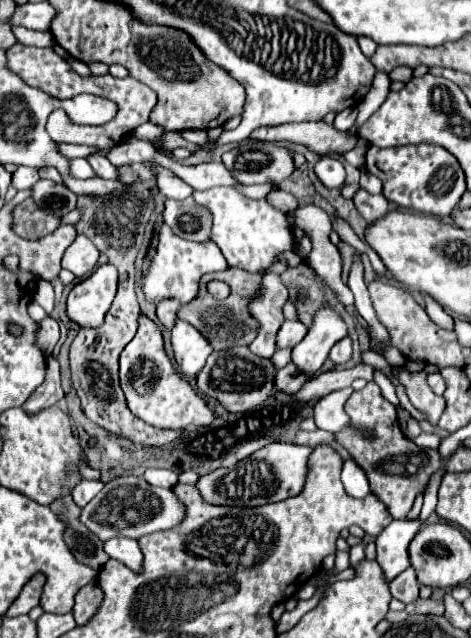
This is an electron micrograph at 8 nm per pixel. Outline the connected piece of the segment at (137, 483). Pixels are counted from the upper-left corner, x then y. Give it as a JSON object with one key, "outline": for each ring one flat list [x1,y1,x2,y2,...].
{"outline":[[122,476,106,482,104,488,98,492,98,496,82,508,80,522,84,522,88,530,92,530,102,542,106,542,114,536,140,538,158,530,168,530,180,524,184,516,186,508,184,504,180,504,180,500,176,500,172,488,152,486,138,476]]}

